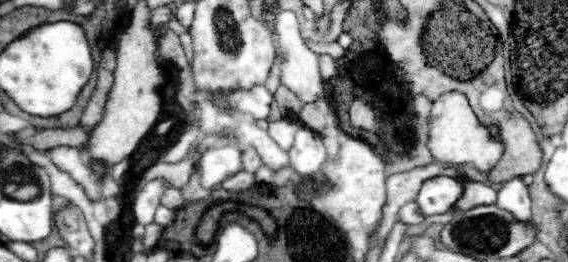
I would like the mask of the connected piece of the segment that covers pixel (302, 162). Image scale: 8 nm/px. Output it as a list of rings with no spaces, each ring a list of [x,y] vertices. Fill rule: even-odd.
[[[301,126],[297,130],[295,144],[289,150],[289,156],[291,156],[293,170],[297,170],[303,176],[311,176],[325,162],[327,150],[325,150],[323,140],[321,140],[321,136],[317,132],[313,132],[307,126]]]

